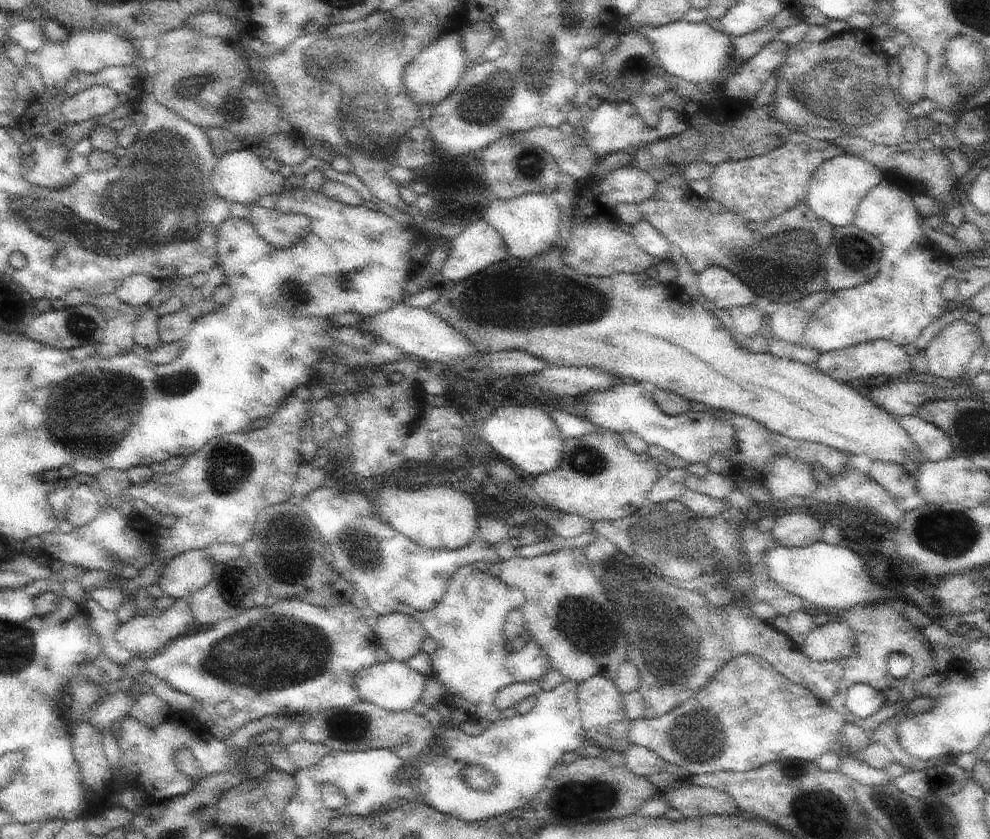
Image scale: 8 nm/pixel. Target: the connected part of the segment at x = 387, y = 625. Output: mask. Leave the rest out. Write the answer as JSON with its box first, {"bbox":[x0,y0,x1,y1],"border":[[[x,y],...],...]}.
{"bbox":[371,611,429,663],"border":[[[399,611],[376,620],[371,623],[375,644],[382,646],[394,661],[407,663],[422,651],[422,642],[429,637],[418,620]]]}

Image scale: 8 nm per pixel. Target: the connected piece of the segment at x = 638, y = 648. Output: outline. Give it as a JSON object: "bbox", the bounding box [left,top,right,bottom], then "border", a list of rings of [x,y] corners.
{"bbox":[584,535,844,718],"border":[[[599,535],[599,538],[592,544],[584,546],[584,554],[590,562],[592,572],[600,578],[604,592],[608,600],[612,602],[614,611],[625,629],[630,648],[629,660],[641,675],[638,691],[646,700],[644,718],[660,718],[678,706],[682,706],[684,702],[694,698],[702,688],[706,688],[728,662],[744,654],[754,654],[764,658],[784,678],[796,685],[808,688],[823,703],[828,702],[836,694],[836,688],[844,674],[842,660],[812,660],[789,639],[787,634],[759,620],[750,608],[739,606],[716,608],[706,600],[704,593],[685,590],[662,578],[656,572],[648,571],[636,559],[619,550],[616,544],[610,542],[606,536]]]}

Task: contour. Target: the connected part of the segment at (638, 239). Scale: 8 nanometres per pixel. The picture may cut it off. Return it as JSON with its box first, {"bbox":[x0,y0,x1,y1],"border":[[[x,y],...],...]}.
{"bbox":[631,219,671,263],"border":[[[645,219],[632,226],[631,236],[643,252],[654,258],[655,263],[671,258],[670,242]]]}

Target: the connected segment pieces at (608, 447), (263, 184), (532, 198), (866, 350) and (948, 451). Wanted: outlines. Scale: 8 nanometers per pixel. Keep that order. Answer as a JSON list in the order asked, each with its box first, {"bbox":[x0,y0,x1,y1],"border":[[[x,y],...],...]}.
[{"bbox":[531,427,660,523],"border":[[[598,427],[596,432],[582,438],[566,439],[560,466],[552,472],[536,476],[531,488],[542,502],[550,504],[550,508],[573,513],[595,523],[600,520],[616,521],[635,514],[646,503],[648,494],[660,478],[656,460],[650,454],[632,452],[616,432]]]},{"bbox":[210,149,287,205],"border":[[[248,149],[233,151],[222,156],[216,166],[214,166],[210,184],[218,196],[231,203],[241,203],[244,205],[259,202],[262,196],[270,194],[280,195],[287,189],[287,172],[285,170],[270,171],[254,152]]]},{"bbox":[484,191,566,260],"border":[[[528,191],[512,199],[494,198],[485,211],[484,221],[488,222],[504,240],[510,257],[518,260],[531,260],[546,254],[555,246],[558,234],[566,234],[565,220],[550,193]]]},{"bbox":[816,339,912,384],"border":[[[884,339],[872,340],[860,346],[822,353],[816,368],[833,380],[850,384],[852,380],[876,376],[902,377],[912,369],[912,357],[904,348]]]},{"bbox":[899,415,953,461],"border":[[[919,415],[904,416],[899,422],[927,461],[943,461],[953,454],[952,442],[938,426],[926,422]]]}]

